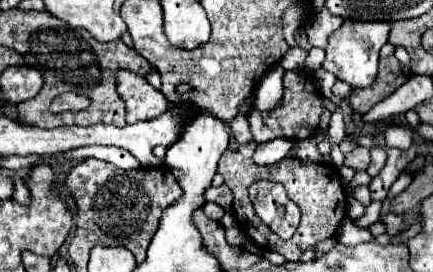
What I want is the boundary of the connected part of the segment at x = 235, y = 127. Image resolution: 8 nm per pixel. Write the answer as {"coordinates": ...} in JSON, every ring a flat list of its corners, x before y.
{"coordinates":[[239,114,231,120,231,132,233,132,233,136,239,144,249,144,251,142,251,130,249,130,247,118,243,114]]}

